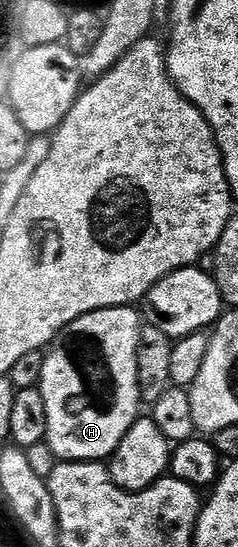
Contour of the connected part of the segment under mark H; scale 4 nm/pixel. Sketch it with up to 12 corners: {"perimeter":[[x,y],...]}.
{"perimeter":[[134,307],[59,333],[37,385],[60,461],[106,461],[141,415]]}

